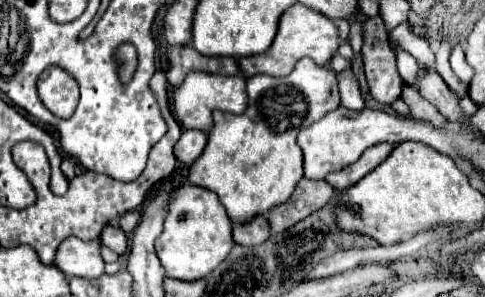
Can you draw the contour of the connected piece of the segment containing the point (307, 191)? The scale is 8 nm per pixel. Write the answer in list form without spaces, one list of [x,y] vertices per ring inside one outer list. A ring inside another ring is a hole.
[[[302,179],[294,195],[282,207],[276,207],[274,211],[268,213],[272,233],[282,233],[290,229],[294,223],[322,209],[332,197],[334,197],[334,187],[330,187],[326,181]]]

